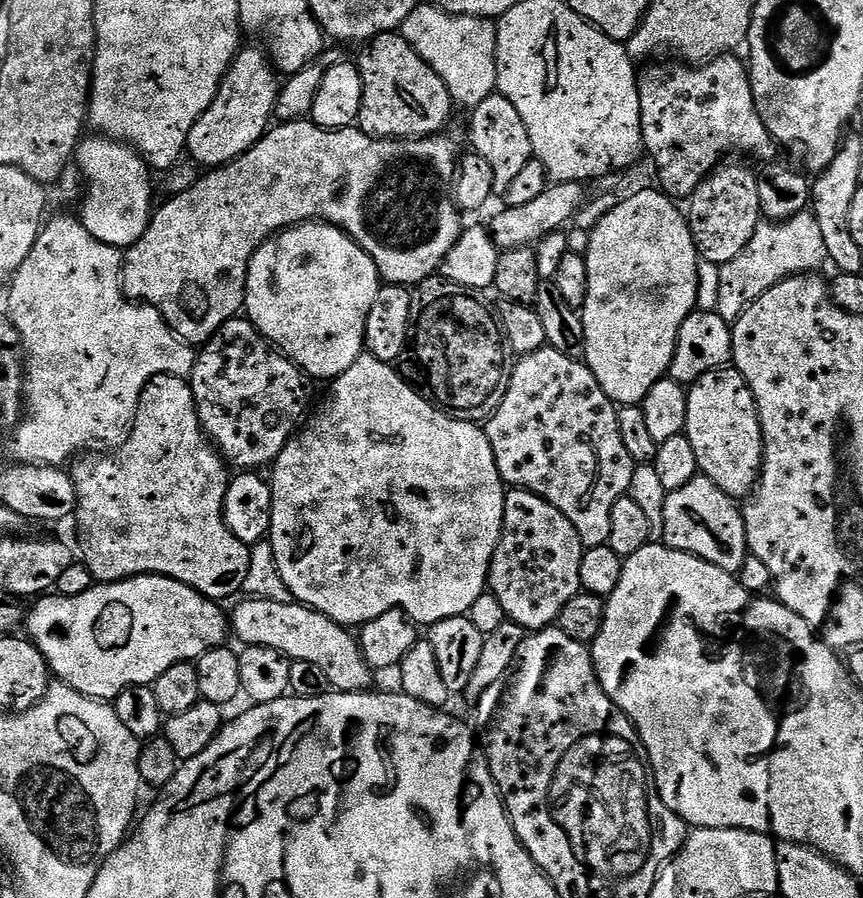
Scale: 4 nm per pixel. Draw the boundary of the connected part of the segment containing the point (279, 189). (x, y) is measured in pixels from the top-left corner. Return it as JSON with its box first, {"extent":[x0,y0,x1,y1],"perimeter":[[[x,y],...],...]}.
{"extent":[120,119,462,346],"perimeter":[[[311,119],[286,120],[269,127],[260,141],[246,154],[242,154],[236,160],[224,165],[222,168],[211,169],[197,182],[193,188],[177,194],[173,200],[168,200],[164,205],[157,207],[152,213],[152,220],[148,224],[146,234],[138,238],[136,244],[132,244],[123,253],[122,267],[120,270],[120,287],[129,301],[148,304],[156,308],[162,314],[162,318],[173,332],[186,344],[203,346],[207,344],[211,336],[215,336],[218,329],[228,320],[237,319],[238,313],[244,307],[244,287],[248,277],[248,267],[258,249],[277,232],[283,232],[285,228],[294,228],[297,224],[309,222],[323,222],[333,224],[341,228],[348,237],[374,262],[374,266],[380,271],[381,281],[389,284],[402,284],[415,286],[430,276],[437,275],[441,271],[446,254],[458,242],[462,231],[460,224],[461,209],[454,199],[454,181],[458,171],[458,155],[456,156],[456,144],[448,137],[448,134],[434,136],[421,136],[406,140],[387,140],[381,136],[371,136],[360,131],[359,127],[350,128],[320,128],[312,123]]]}

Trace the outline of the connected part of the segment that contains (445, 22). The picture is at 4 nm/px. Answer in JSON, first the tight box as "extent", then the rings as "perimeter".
{"extent":[398,2,497,110],"perimeter":[[[421,2],[410,14],[410,18],[406,18],[406,22],[399,28],[398,32],[399,35],[404,37],[404,41],[416,51],[418,58],[422,58],[422,62],[426,62],[426,66],[430,66],[430,70],[434,70],[434,74],[438,74],[438,78],[442,78],[442,82],[446,82],[446,90],[450,90],[453,105],[460,107],[461,104],[465,110],[471,110],[478,106],[478,102],[482,102],[486,97],[497,91],[495,68],[496,24],[491,19],[482,16],[450,14],[449,12],[443,12],[441,8],[437,8],[435,3]]]}

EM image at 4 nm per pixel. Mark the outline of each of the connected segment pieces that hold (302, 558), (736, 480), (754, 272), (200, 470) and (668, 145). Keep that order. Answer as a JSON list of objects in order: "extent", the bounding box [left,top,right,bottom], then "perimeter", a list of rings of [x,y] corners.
[{"extent":[270,354,506,626],"perimeter":[[[367,354],[360,355],[354,366],[350,366],[350,370],[335,377],[330,387],[332,393],[329,394],[328,401],[311,413],[310,419],[293,435],[282,450],[282,454],[278,454],[276,463],[270,468],[270,473],[272,472],[270,539],[274,558],[278,562],[278,570],[282,574],[282,582],[286,582],[293,601],[326,614],[326,618],[345,626],[369,624],[374,618],[395,608],[406,613],[420,626],[431,626],[446,618],[467,614],[470,606],[474,606],[474,601],[488,588],[488,571],[504,529],[506,485],[500,476],[494,450],[483,427],[471,420],[456,420],[447,412],[440,411],[430,401],[425,400],[393,365],[383,364],[378,358]]]},{"extent":[684,366,764,498],"perimeter":[[[735,366],[710,370],[688,388],[684,435],[688,437],[690,446],[694,446],[694,454],[700,467],[699,475],[710,478],[710,482],[717,484],[727,496],[747,498],[752,495],[760,479],[760,468],[764,465],[764,439],[760,419],[756,413],[754,394],[746,378],[742,378]]]},{"extent":[716,210,826,324],"perimeter":[[[805,210],[789,220],[762,222],[754,230],[754,238],[731,262],[720,265],[720,285],[718,286],[718,306],[716,312],[728,324],[735,324],[736,319],[766,290],[778,286],[791,276],[803,276],[815,273],[826,264],[826,242],[822,242],[822,229],[818,227],[816,217]]]},{"extent":[70,376,252,602],"perimeter":[[[156,376],[153,378],[142,390],[136,417],[131,428],[128,429],[128,436],[124,439],[123,444],[104,455],[108,456],[85,455],[83,458],[77,459],[70,468],[70,475],[76,484],[74,523],[76,523],[77,530],[80,531],[80,552],[84,555],[81,556],[82,562],[90,570],[93,581],[102,584],[113,584],[119,580],[129,580],[132,576],[169,576],[194,590],[198,590],[208,599],[217,602],[224,602],[227,596],[232,596],[235,592],[237,594],[243,593],[246,573],[250,570],[252,549],[249,545],[243,544],[238,538],[234,538],[230,526],[226,526],[224,521],[224,499],[226,498],[226,490],[230,479],[230,468],[224,457],[217,452],[215,444],[208,439],[208,435],[206,435],[203,426],[200,424],[194,394],[192,393],[192,385],[185,377]]]},{"extent":[638,54,774,198],"perimeter":[[[725,54],[699,66],[687,62],[652,64],[638,72],[640,86],[640,125],[644,135],[643,147],[652,155],[656,172],[660,175],[659,187],[673,198],[691,197],[694,190],[725,159],[733,154],[749,152],[764,156],[774,147],[772,135],[766,130],[756,109],[752,93],[752,78],[745,61],[736,54]]]}]

